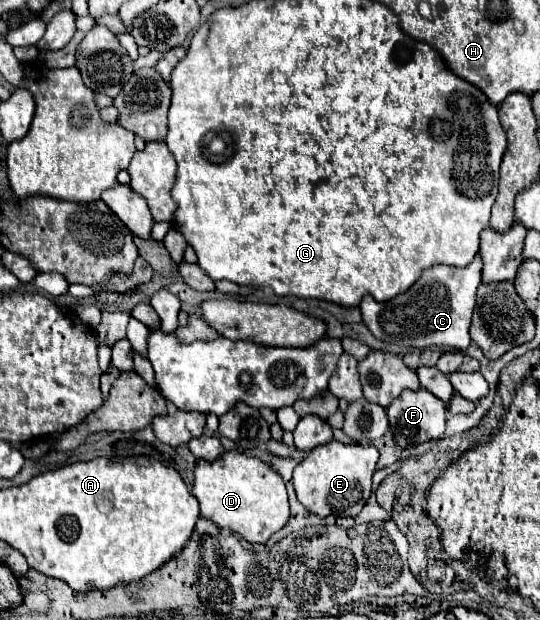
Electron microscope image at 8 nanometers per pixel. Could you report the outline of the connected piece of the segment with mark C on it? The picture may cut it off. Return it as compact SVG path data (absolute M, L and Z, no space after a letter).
M478 255L468 267L452 265L432 265L422 271L420 279L404 293L390 301L378 303L370 295L360 301L360 313L368 329L386 343L396 343L404 347L424 349L430 345L454 347L464 351L470 345L470 319L476 303L476 289L482 283L482 259Z

